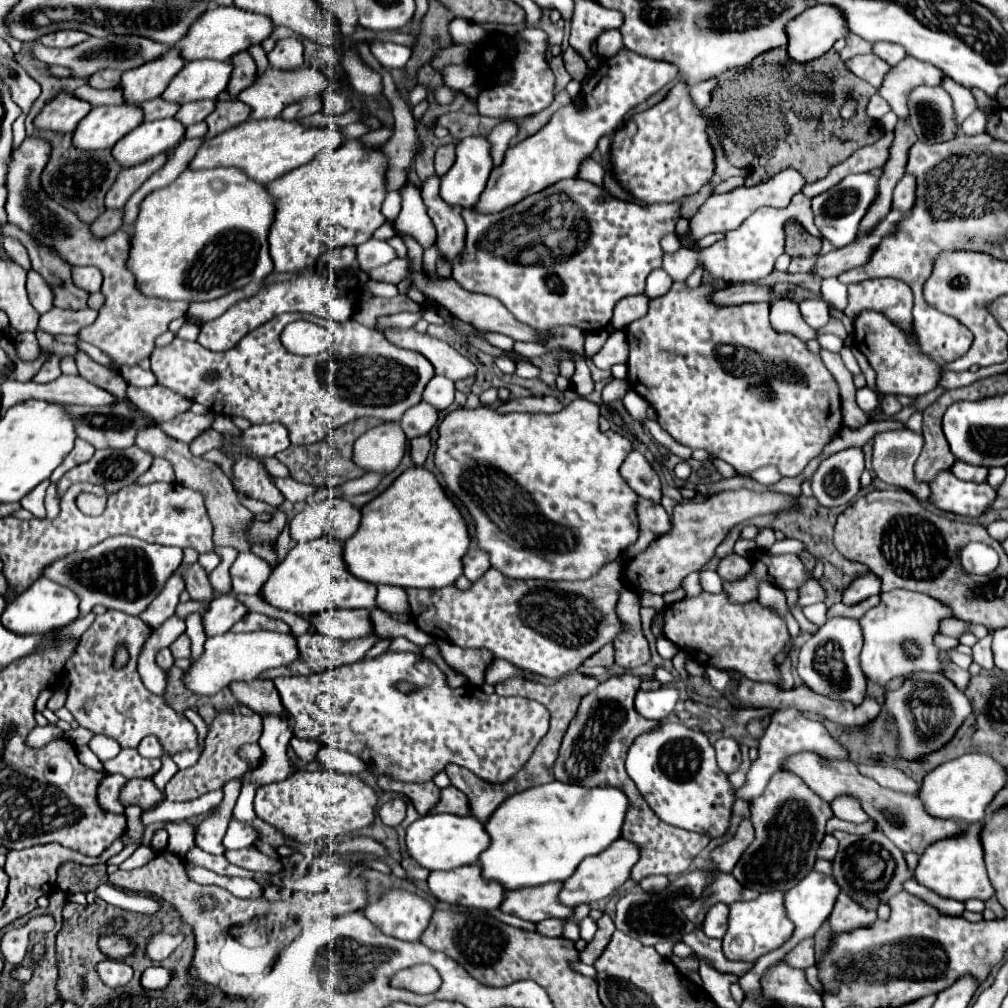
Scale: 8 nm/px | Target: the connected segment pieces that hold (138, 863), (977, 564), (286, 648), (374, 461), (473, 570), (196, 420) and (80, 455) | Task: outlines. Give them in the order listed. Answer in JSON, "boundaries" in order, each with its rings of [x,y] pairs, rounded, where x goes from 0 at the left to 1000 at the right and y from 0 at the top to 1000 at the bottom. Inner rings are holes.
{"boundaries":[[[[141,837],[138,841],[134,843],[130,850],[125,852],[122,856],[118,858],[118,862],[130,863],[140,860],[147,856],[153,850],[154,847],[151,845],[150,841]]],[[[961,539],[951,548],[951,558],[959,568],[981,570],[989,564],[989,549],[977,539]]],[[[249,626],[249,628],[221,628],[219,632],[207,632],[203,636],[203,648],[197,656],[191,656],[184,670],[184,680],[197,689],[211,689],[225,682],[229,676],[249,676],[261,666],[287,660],[297,652],[295,636],[289,628],[273,626]]],[[[380,420],[366,426],[352,438],[350,459],[364,469],[386,471],[392,467],[402,451],[404,434],[398,430],[396,420]]],[[[469,543],[469,545],[461,551],[459,570],[461,570],[465,576],[473,576],[485,563],[487,563],[485,549],[479,547],[479,545],[475,545],[475,543]]],[[[186,408],[186,410],[178,412],[176,416],[172,416],[168,420],[162,420],[160,426],[164,428],[164,432],[188,441],[191,436],[195,436],[209,422],[211,422],[211,412],[209,410],[193,412],[193,410]]],[[[76,436],[74,438],[74,443],[72,443],[72,447],[64,453],[64,457],[53,467],[53,471],[51,471],[51,479],[57,479],[68,465],[72,465],[72,463],[76,463],[76,461],[80,461],[80,459],[84,459],[84,457],[88,457],[88,453],[94,449],[94,445],[92,445],[92,441],[88,441],[86,438],[80,438],[80,436]]]]}

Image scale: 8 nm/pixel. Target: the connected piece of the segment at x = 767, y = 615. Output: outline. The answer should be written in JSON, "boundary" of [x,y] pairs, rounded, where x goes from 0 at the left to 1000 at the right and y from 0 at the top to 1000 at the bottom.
{"boundary":[[[695,586],[691,592],[680,592],[660,602],[658,630],[697,662],[707,660],[719,666],[735,666],[745,676],[761,678],[773,676],[773,666],[767,660],[767,652],[783,636],[781,620],[769,604],[755,600],[753,596],[735,600],[723,598],[721,588],[707,590],[699,586]]]}

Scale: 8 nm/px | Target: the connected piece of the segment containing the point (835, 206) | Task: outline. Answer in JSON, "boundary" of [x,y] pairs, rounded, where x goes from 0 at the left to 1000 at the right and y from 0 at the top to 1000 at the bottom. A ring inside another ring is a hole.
{"boundary":[[[854,172],[854,174],[842,174],[822,189],[811,193],[807,197],[807,211],[809,211],[809,223],[814,227],[816,235],[822,237],[828,245],[846,239],[846,235],[852,231],[854,217],[858,215],[860,207],[870,195],[870,188],[872,188],[872,176],[864,172]]]}

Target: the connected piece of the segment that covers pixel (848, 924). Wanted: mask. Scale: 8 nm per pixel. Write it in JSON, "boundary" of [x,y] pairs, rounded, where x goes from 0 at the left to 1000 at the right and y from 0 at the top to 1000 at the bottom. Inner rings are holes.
{"boundary":[[[834,886],[830,890],[830,898],[822,908],[826,926],[842,926],[846,922],[864,918],[868,912],[870,912],[868,902],[858,902],[854,896],[846,894],[840,886]]]}

